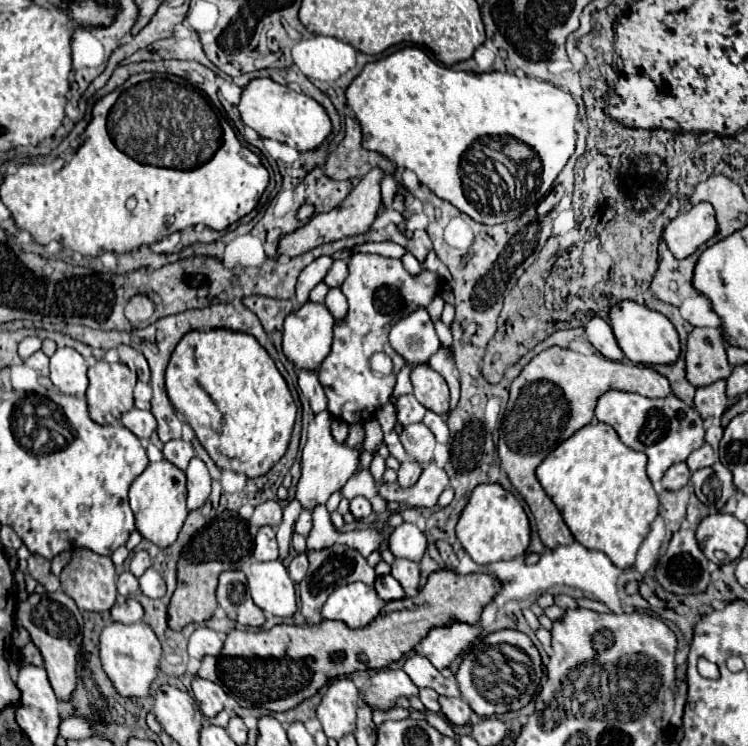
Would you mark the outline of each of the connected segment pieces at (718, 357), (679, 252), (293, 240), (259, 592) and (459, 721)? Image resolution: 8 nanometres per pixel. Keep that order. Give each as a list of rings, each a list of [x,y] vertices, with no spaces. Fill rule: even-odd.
[[[695,327],[687,337],[685,365],[687,381],[697,389],[719,379],[727,379],[727,375],[731,375],[731,367],[727,363],[721,331]]]
[[[697,203],[687,213],[675,217],[663,231],[663,241],[675,259],[685,259],[697,251],[717,231],[715,211],[709,203]]]
[[[373,169],[369,171],[365,177],[361,177],[361,181],[351,189],[351,193],[343,199],[343,203],[327,213],[319,213],[319,215],[313,215],[309,223],[305,223],[303,227],[283,235],[279,239],[279,247],[277,247],[277,255],[289,255],[289,257],[295,257],[295,255],[301,255],[313,247],[319,247],[323,243],[329,243],[329,241],[337,241],[337,239],[343,239],[343,237],[351,237],[351,235],[359,235],[359,233],[365,233],[371,223],[375,221],[377,217],[377,209],[381,207],[381,191],[379,191],[379,183],[383,179],[383,173],[379,169]]]
[[[255,561],[247,581],[257,607],[277,617],[293,617],[297,611],[295,587],[281,561]]]
[[[439,697],[441,711],[453,725],[467,725],[469,723],[469,705],[461,697]]]

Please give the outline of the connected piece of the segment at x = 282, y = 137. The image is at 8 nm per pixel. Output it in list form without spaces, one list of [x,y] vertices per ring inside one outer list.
[[[253,79],[243,87],[241,99],[237,103],[241,121],[251,127],[259,137],[275,139],[297,151],[315,149],[331,131],[331,121],[325,109],[311,97],[295,93],[289,87],[275,83],[273,79]]]

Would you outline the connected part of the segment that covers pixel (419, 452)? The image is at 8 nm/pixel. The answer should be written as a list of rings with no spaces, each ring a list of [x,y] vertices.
[[[413,423],[413,425],[403,427],[403,433],[399,437],[411,459],[415,459],[421,465],[433,461],[435,437],[423,423]]]

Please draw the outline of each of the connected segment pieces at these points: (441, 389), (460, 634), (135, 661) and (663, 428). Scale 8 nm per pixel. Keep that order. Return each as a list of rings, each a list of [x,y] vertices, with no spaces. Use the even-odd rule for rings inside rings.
[[[429,365],[415,367],[411,371],[411,383],[415,387],[413,395],[423,407],[437,415],[445,415],[449,411],[449,387],[435,369]]]
[[[455,621],[445,627],[435,627],[419,643],[417,653],[425,655],[437,669],[449,667],[449,663],[461,655],[479,635],[479,625]]]
[[[143,621],[133,625],[111,623],[101,633],[101,665],[113,687],[121,697],[147,697],[151,683],[157,677],[157,665],[161,659],[161,643]]]
[[[613,389],[597,399],[595,419],[611,425],[627,447],[647,455],[647,475],[651,481],[659,481],[673,463],[685,461],[691,451],[705,443],[705,429],[699,413],[675,395],[667,395],[663,399],[647,399],[635,393]]]

